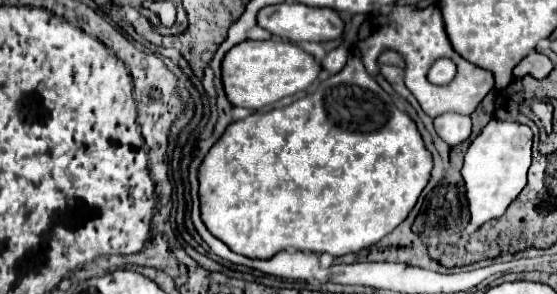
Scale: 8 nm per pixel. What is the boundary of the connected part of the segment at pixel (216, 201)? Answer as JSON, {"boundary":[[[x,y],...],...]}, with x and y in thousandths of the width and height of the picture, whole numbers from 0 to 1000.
{"boundary":[[[630,184],[623,224],[609,252],[598,252],[594,265],[580,272],[562,320],[551,316],[535,337],[512,333],[508,367],[488,371],[485,361],[485,371],[458,378],[451,395],[415,415],[404,435],[400,463],[379,497],[379,510],[372,517],[372,531],[364,537],[364,551],[357,565],[354,605],[357,605],[361,748],[386,810],[404,823],[418,857],[443,871],[443,878],[479,884],[479,878],[490,878],[490,864],[497,864],[504,850],[540,850],[540,857],[569,857],[569,864],[591,857],[594,871],[616,871],[627,857],[645,857],[648,844],[659,844],[659,837],[680,823],[698,789],[706,789],[731,741],[731,728],[745,701],[752,660],[767,633],[774,571],[777,571],[774,524],[763,503],[745,415],[720,374],[713,374],[702,327],[677,286],[673,265],[666,265],[659,252],[659,238],[648,218],[648,204],[641,197],[641,184]]]}

